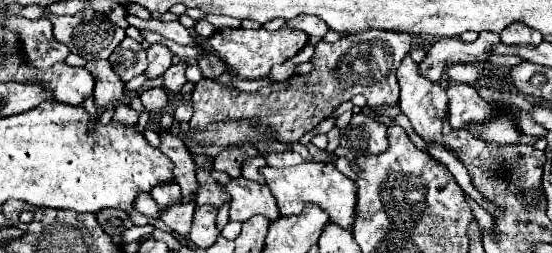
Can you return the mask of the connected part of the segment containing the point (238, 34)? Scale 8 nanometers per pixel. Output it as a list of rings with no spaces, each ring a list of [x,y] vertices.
[[[281,27],[279,31],[267,31],[267,29],[259,29],[259,31],[251,31],[251,29],[219,29],[211,35],[209,39],[213,51],[229,65],[229,69],[241,77],[241,79],[259,79],[259,77],[267,77],[271,67],[275,63],[283,63],[287,59],[291,59],[295,53],[301,51],[303,45],[307,45],[307,35],[299,29],[291,29],[291,27]]]

